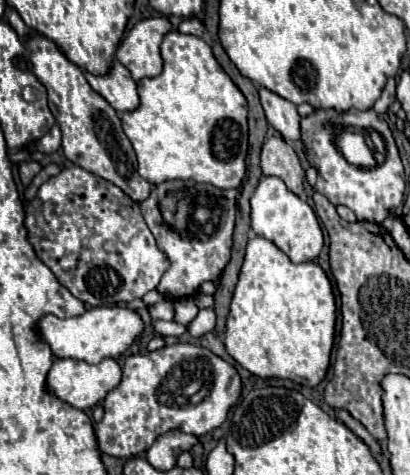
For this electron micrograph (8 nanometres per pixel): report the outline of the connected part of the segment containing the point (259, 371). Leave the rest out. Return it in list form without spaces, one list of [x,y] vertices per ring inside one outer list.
[[[250,238],[224,328],[228,354],[260,378],[276,376],[316,386],[328,372],[334,324],[336,304],[324,270],[316,262],[296,266],[270,240]]]

